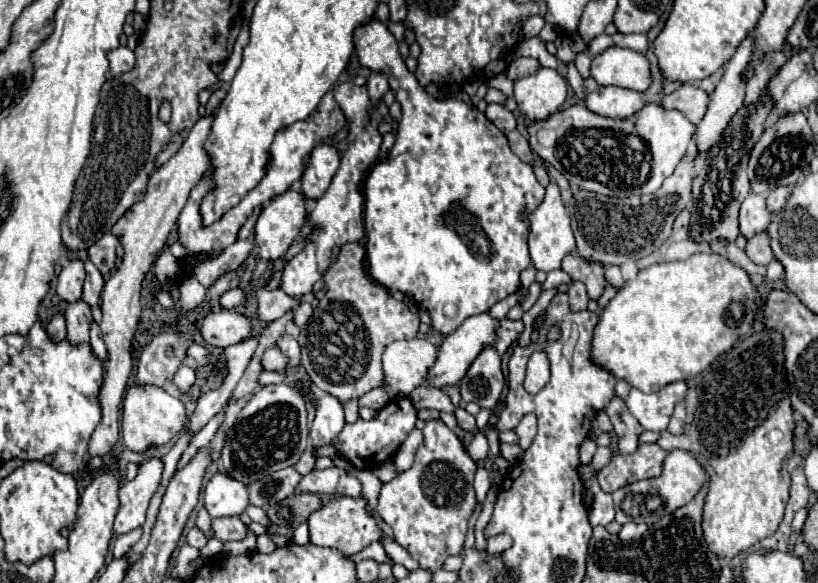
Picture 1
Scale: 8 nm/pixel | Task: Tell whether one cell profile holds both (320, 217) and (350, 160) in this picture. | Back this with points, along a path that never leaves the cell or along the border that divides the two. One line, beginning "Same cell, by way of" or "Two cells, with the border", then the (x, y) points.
Same cell, by way of (336, 187)

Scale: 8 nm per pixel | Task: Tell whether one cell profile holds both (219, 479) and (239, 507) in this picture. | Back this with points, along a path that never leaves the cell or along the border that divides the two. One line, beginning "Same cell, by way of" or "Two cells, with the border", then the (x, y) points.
Same cell, by way of (228, 494)

